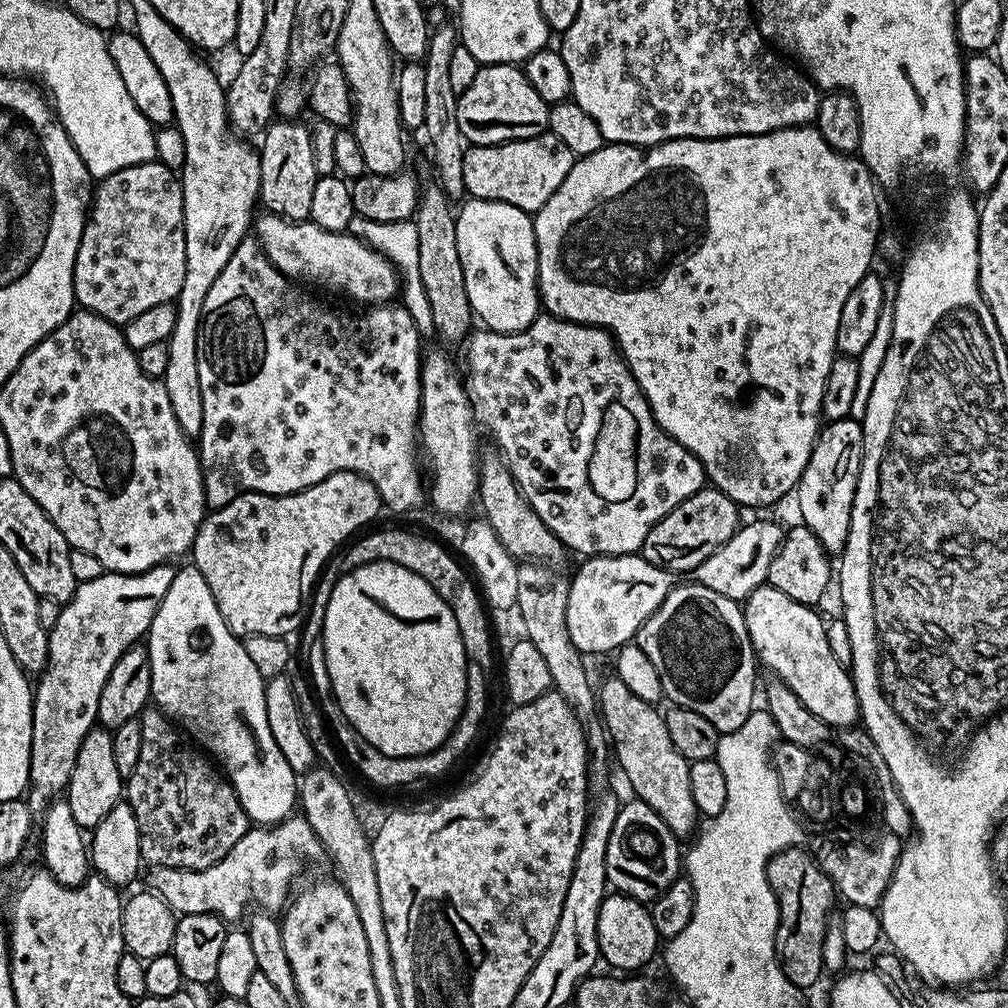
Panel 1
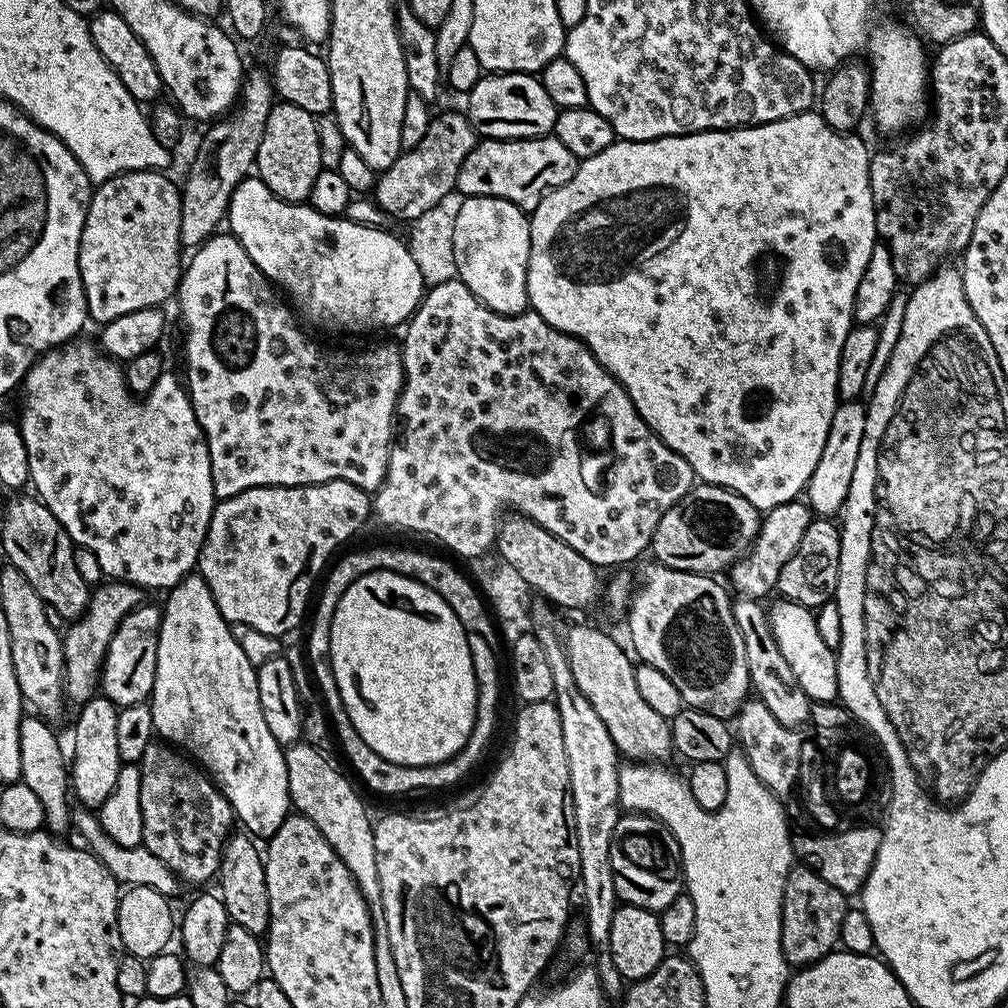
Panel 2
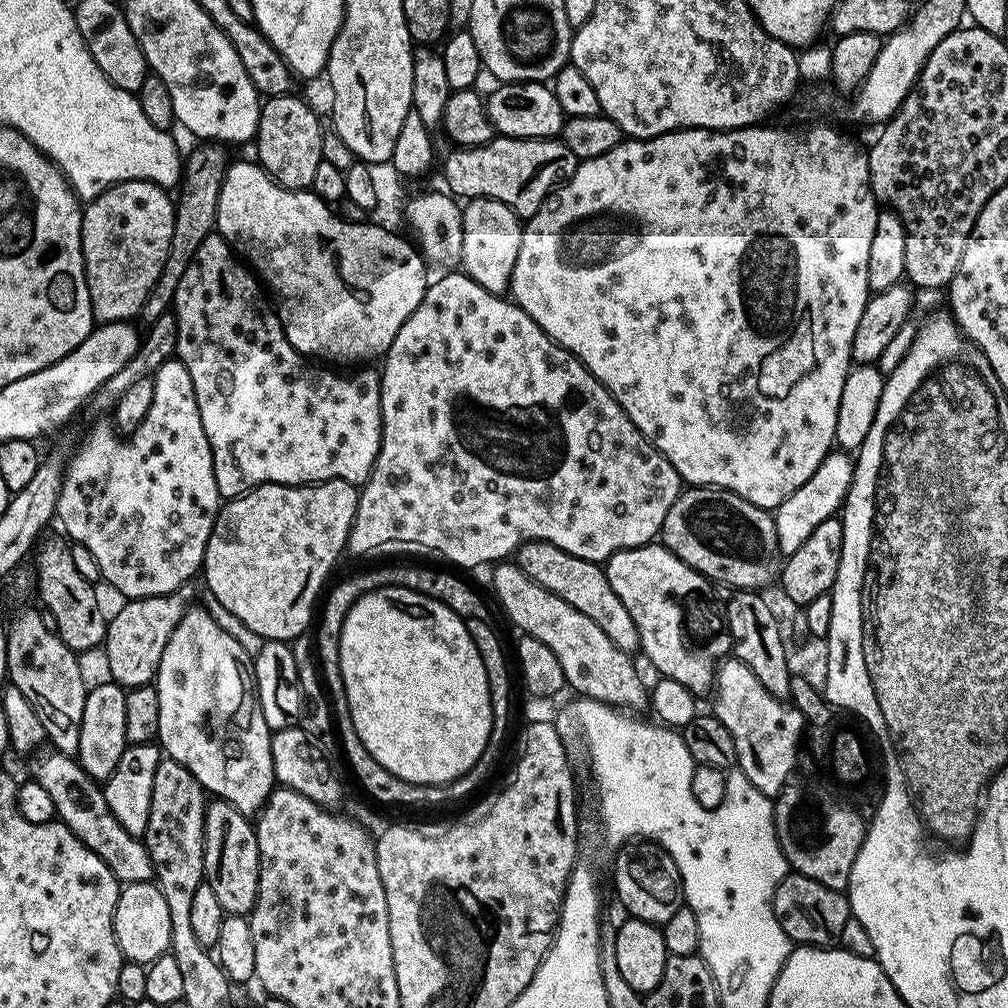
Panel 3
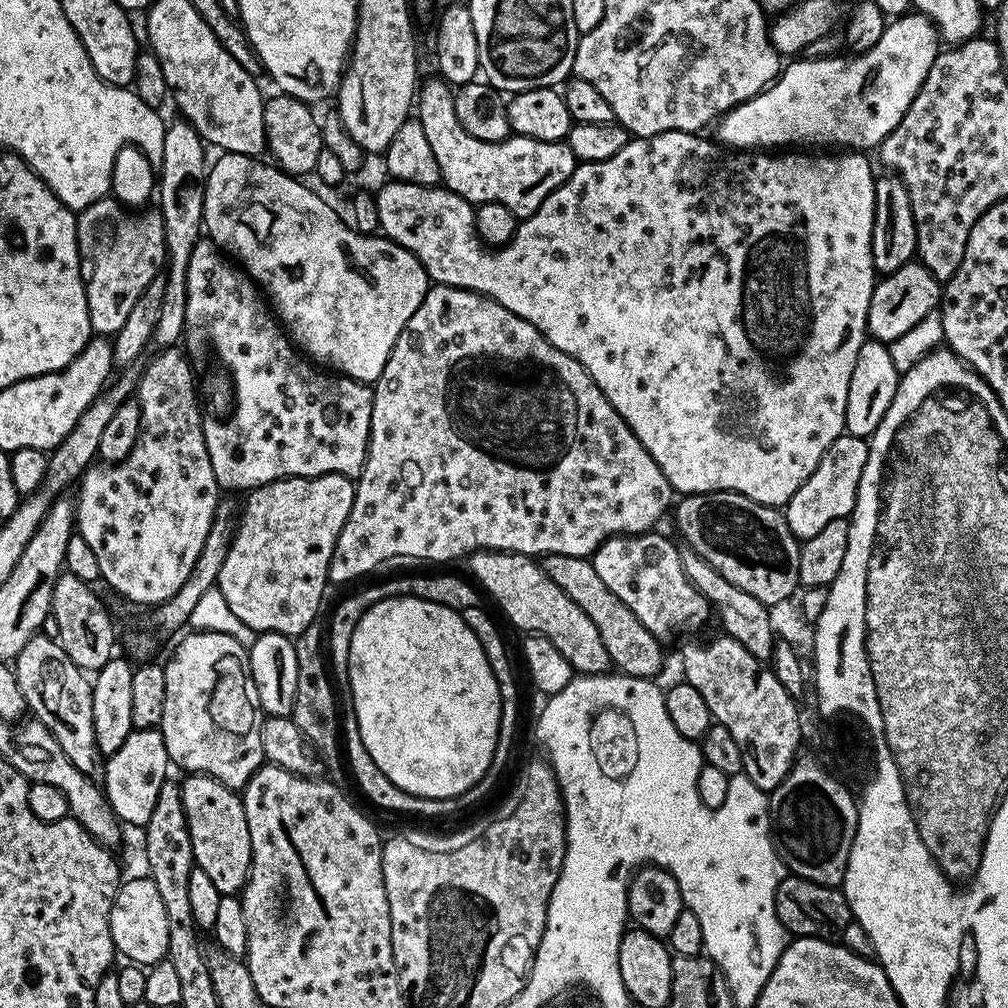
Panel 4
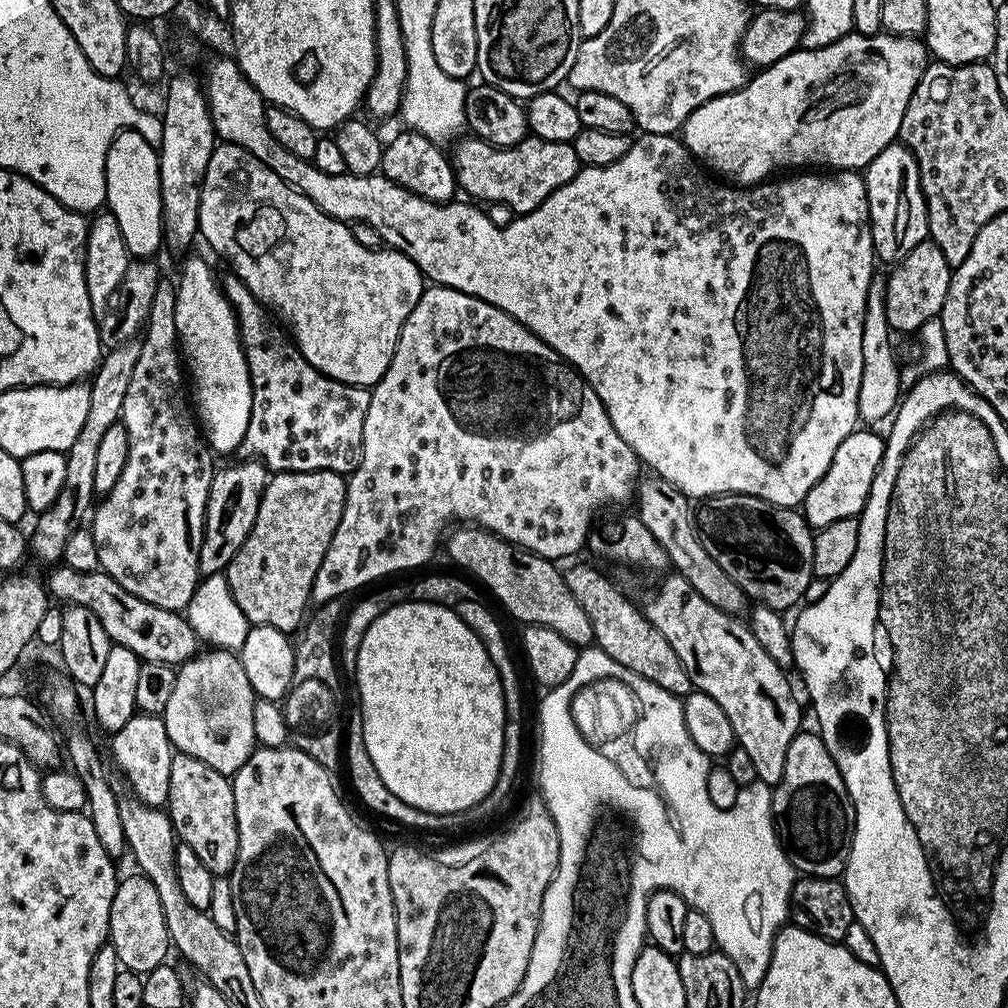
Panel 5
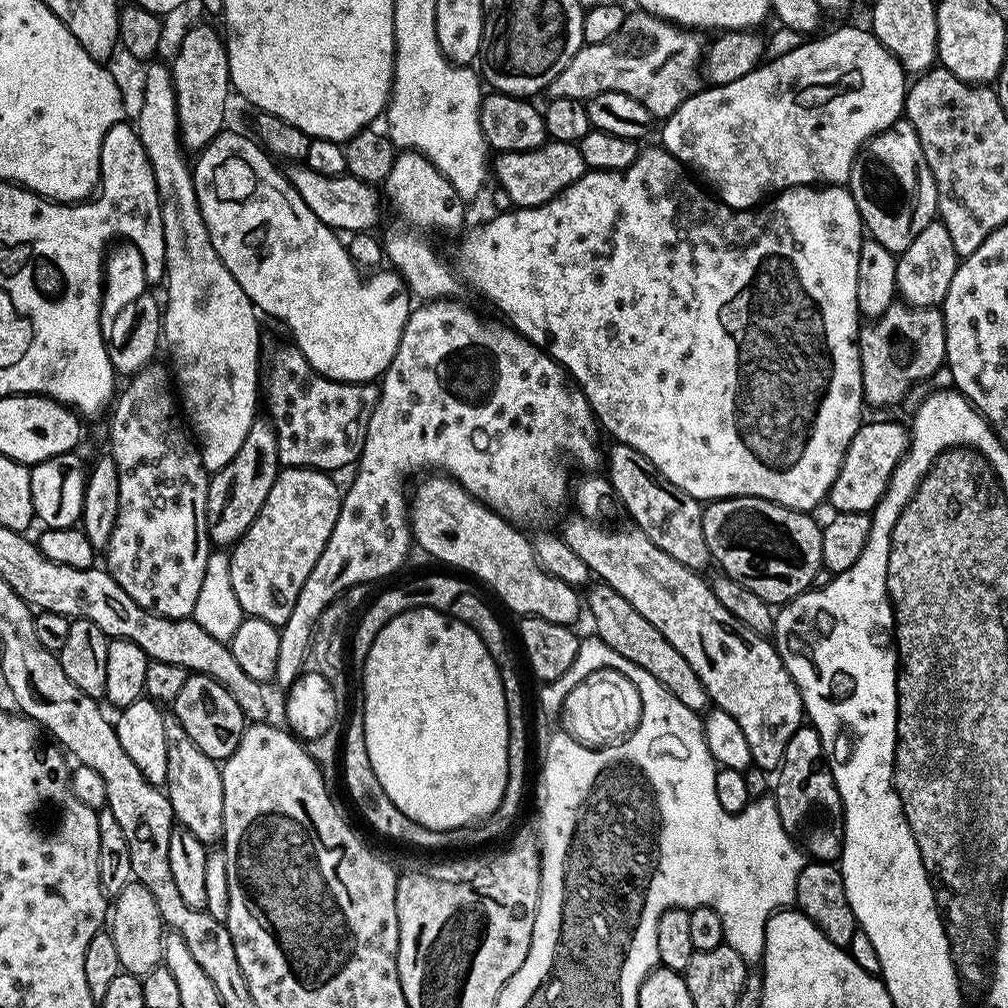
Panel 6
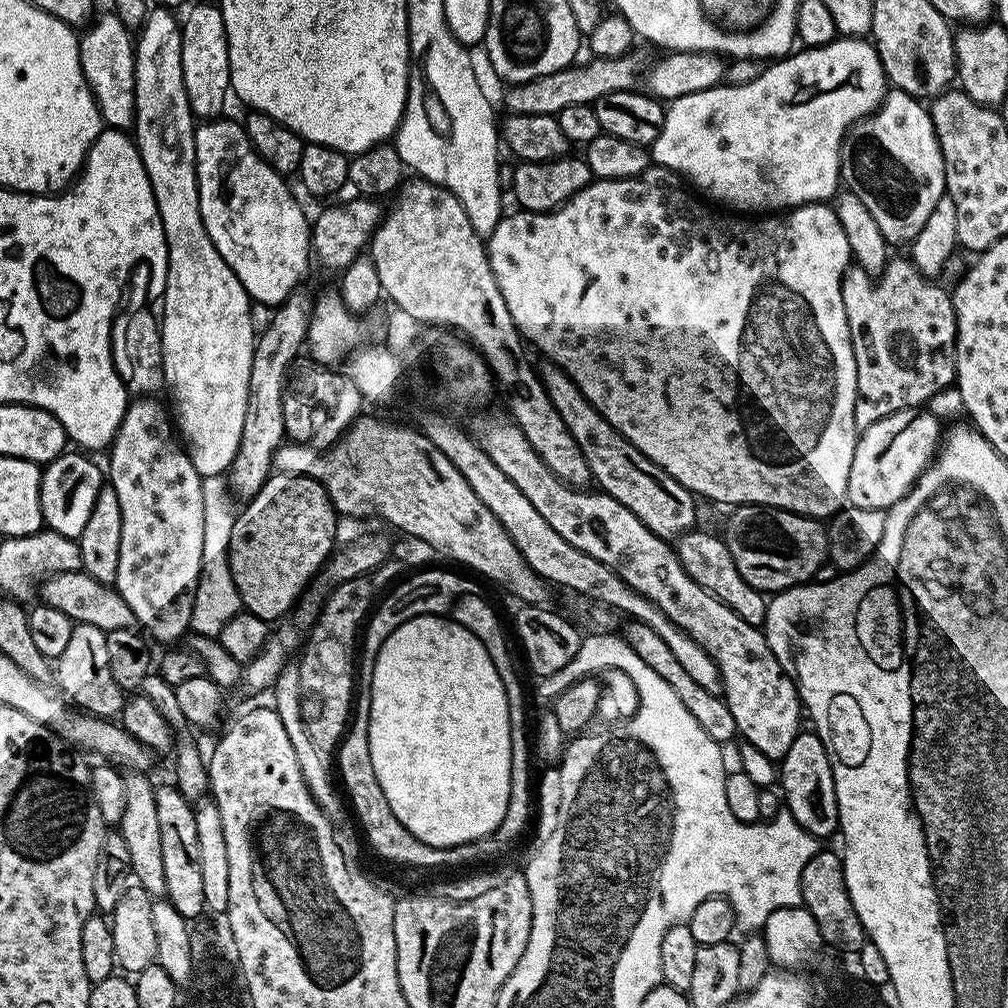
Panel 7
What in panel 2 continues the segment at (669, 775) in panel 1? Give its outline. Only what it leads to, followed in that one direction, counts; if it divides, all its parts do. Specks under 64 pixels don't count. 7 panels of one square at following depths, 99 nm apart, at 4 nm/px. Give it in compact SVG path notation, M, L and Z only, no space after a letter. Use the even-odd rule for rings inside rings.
M588 624L574 625L568 633L563 633L562 639L574 682L578 682L578 690L586 694L598 718L606 722L606 730L610 730L610 738L621 757L628 762L667 761L664 759L674 752L672 725L662 718L662 714L650 710L650 705L642 698L636 682L633 657L620 649L614 637Z

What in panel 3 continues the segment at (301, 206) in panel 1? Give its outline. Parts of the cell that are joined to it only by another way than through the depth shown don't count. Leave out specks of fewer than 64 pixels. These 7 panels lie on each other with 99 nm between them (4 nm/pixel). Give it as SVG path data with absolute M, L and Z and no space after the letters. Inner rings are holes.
M296 94L267 97L260 105L260 121L256 131L254 147L255 159L261 168L283 188L297 190L311 189L318 162L324 159L322 138L325 129L320 128L320 120L312 113L312 108Z

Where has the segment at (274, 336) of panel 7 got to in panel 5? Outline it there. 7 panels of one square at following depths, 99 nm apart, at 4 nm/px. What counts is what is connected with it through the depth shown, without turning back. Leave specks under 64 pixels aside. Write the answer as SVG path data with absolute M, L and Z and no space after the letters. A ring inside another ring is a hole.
M244 458L239 462L241 464L232 464L229 468L217 467L212 474L200 551L201 577L215 576L227 569L234 554L242 550L242 542L246 542L250 530L254 530L254 518L258 518L258 506L270 479L269 470L255 458Z

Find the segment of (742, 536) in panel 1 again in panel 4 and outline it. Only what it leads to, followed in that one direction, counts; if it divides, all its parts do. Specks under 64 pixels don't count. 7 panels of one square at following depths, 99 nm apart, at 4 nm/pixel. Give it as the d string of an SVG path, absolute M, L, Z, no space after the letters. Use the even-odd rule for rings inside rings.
M842 434L828 447L810 478L806 478L804 485L783 505L784 517L797 540L803 542L814 538L814 534L829 522L851 517L867 457L868 440L862 436Z

